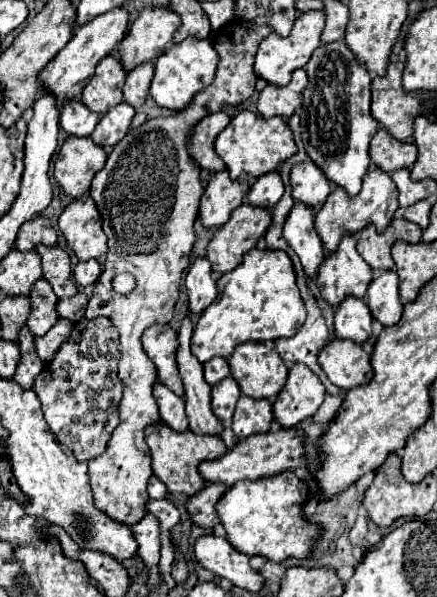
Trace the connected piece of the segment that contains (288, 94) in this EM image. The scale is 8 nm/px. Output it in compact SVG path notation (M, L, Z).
M298 69L292 75L292 81L286 87L276 87L276 85L266 85L264 91L258 97L258 111L262 117L284 117L288 119L296 107L302 103L302 91L308 83L306 71Z

